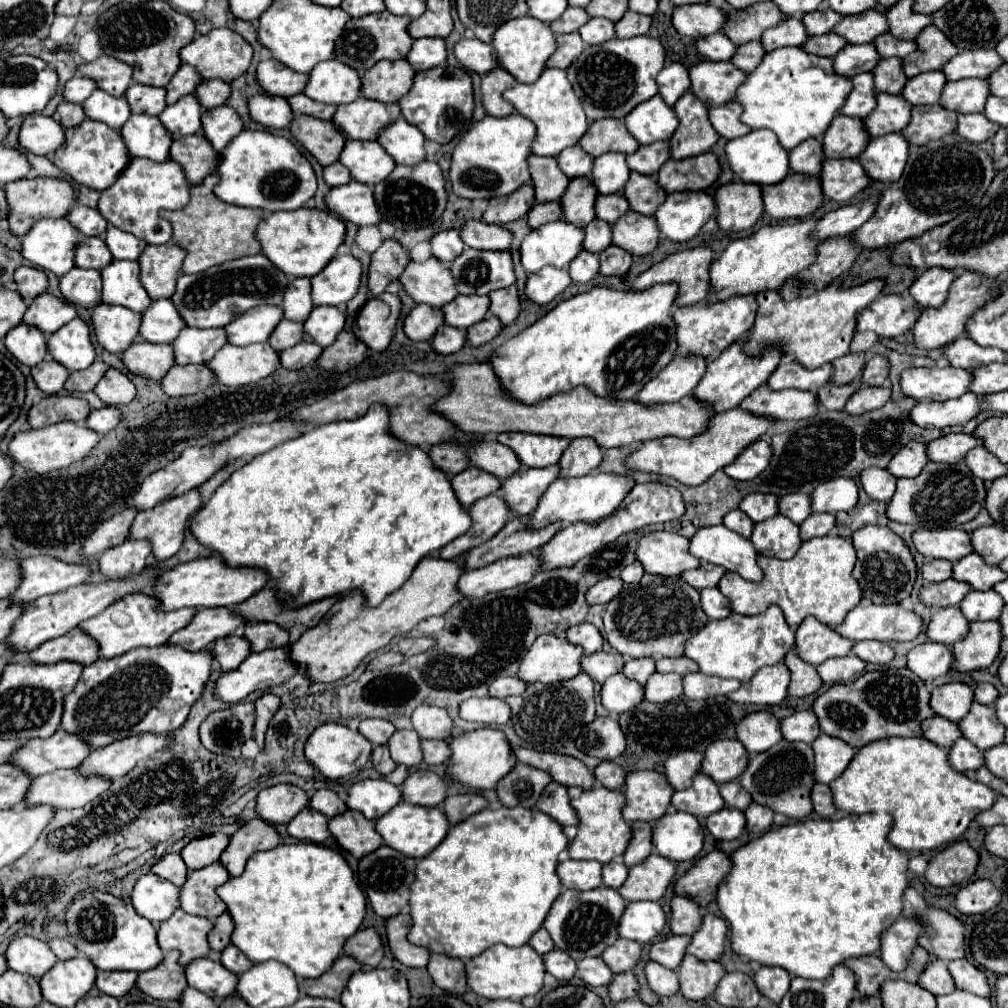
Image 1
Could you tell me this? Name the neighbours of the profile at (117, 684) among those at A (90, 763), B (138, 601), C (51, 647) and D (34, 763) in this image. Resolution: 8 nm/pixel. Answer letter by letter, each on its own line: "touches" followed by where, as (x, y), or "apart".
A: touches (129, 736)
B: touches (133, 648)
C: touches (93, 662)
D: touches (78, 736)

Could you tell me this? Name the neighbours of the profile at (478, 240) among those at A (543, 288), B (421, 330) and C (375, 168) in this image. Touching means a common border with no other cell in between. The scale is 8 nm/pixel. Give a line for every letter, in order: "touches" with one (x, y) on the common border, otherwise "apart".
A: apart
B: apart
C: apart

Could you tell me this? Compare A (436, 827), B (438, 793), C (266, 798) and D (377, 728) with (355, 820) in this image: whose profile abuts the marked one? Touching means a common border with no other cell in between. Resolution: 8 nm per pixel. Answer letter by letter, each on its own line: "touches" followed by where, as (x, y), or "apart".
A: touches (378, 833)
B: apart
C: apart
D: apart

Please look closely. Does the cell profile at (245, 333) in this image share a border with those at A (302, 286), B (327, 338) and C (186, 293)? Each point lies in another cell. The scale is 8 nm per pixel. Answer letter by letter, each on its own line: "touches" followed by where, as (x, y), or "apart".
A: touches (282, 311)
B: apart
C: touches (249, 309)

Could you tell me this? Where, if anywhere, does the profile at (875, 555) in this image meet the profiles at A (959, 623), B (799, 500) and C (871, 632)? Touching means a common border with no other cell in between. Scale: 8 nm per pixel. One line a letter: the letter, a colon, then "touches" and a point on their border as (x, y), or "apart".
A: apart
B: apart
C: touches (881, 604)

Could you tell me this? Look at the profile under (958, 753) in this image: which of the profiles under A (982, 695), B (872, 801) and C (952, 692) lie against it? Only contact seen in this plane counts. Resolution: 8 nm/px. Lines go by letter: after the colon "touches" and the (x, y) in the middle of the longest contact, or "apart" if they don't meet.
A: apart
B: touches (950, 765)
C: apart

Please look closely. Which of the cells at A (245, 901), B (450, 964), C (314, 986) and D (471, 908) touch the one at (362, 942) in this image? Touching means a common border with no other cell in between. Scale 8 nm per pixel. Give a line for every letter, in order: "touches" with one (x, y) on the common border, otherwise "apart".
A: touches (347, 938)
B: apart
C: touches (354, 959)
D: apart

